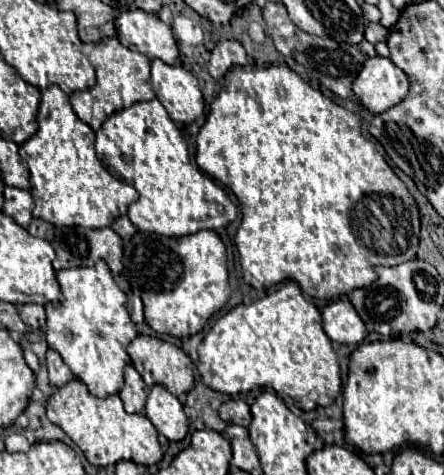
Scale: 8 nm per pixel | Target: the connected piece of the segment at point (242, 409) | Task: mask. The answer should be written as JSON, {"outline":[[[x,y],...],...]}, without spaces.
{"outline":[[[233,398],[225,400],[219,408],[219,416],[225,422],[233,422],[233,424],[239,424],[239,426],[245,426],[245,428],[251,424],[249,406],[243,400],[233,400]]]}

